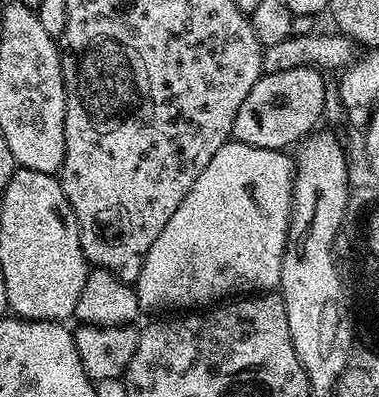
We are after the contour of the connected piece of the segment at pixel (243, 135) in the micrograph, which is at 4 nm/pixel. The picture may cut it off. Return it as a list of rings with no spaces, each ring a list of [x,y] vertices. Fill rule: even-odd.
[[[317,67],[263,74],[256,85],[252,85],[252,93],[244,97],[244,105],[240,105],[236,113],[233,138],[273,151],[286,151],[290,146],[301,144],[319,126],[317,123],[323,122],[325,79],[326,75]]]

